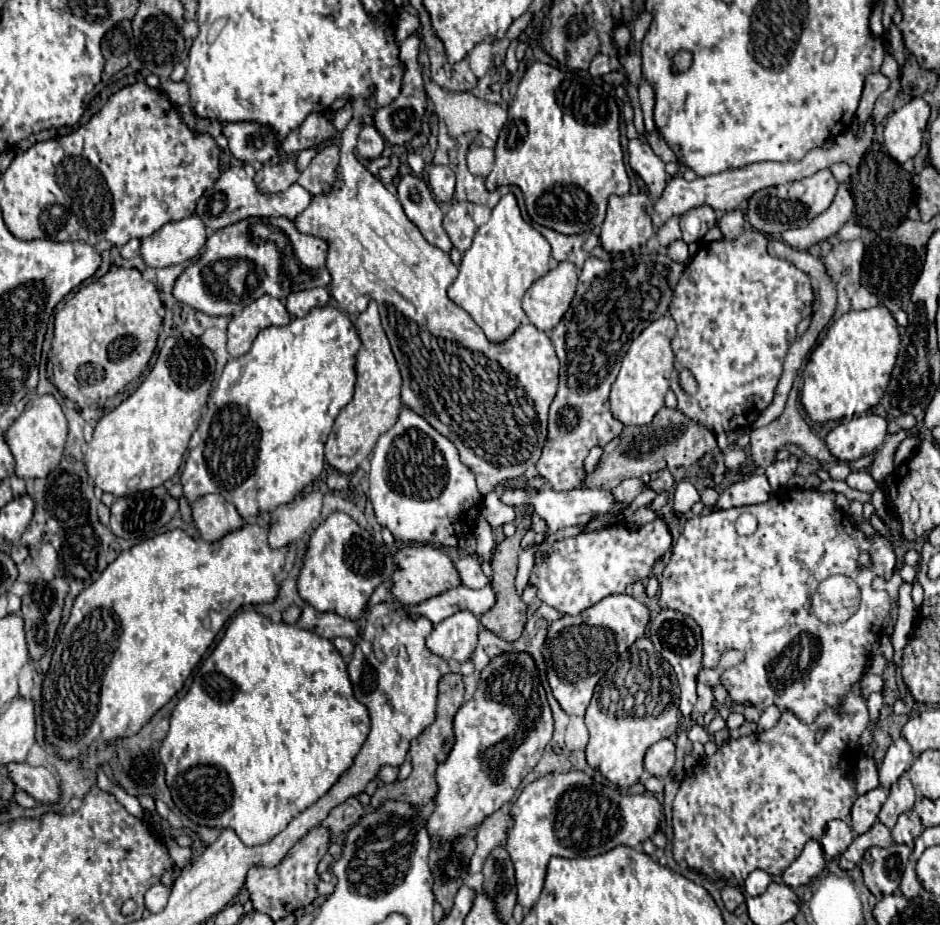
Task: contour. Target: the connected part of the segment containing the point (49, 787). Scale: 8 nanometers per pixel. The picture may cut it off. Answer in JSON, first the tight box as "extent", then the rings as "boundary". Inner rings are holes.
{"extent":[8,763,62,803],"boundary":[[[10,763],[8,775],[16,783],[18,789],[26,791],[30,797],[34,797],[38,803],[58,803],[62,793],[60,793],[60,783],[52,775],[50,769],[46,767],[28,767],[26,763]]]}

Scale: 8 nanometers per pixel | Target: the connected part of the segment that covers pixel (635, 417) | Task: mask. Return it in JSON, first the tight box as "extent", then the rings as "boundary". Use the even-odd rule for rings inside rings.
{"extent":[610,315,676,425],"boundary":[[[670,315],[652,321],[630,345],[616,383],[610,393],[610,409],[624,425],[648,425],[654,415],[664,407],[664,395],[668,391],[668,379],[674,365],[670,341],[676,335],[676,323]]]}

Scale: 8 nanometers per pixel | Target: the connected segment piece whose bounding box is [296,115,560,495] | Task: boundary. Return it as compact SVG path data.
M354 117L342 133L338 177L344 185L330 195L314 197L310 207L296 217L296 227L300 233L322 237L330 243L326 261L332 273L330 293L340 309L356 315L356 309L368 305L368 297L378 303L382 327L404 381L402 403L422 415L436 431L458 447L462 463L476 473L478 489L486 495L496 483L524 475L540 459L546 443L548 407L558 389L558 357L548 335L538 331L532 323L520 325L504 343L490 343L472 317L448 299L446 289L458 275L450 255L424 241L416 225L406 217L400 201L378 177L370 175L354 155L356 137L364 119L368 117Z

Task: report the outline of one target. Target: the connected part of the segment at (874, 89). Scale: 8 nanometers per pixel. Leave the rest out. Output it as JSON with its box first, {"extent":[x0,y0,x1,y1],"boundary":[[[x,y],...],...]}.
{"extent":[856,73,890,123],"boundary":[[[874,73],[874,75],[868,75],[868,77],[866,77],[862,101],[860,101],[858,111],[856,111],[858,123],[866,123],[866,121],[870,119],[876,99],[878,99],[888,87],[890,87],[890,79],[886,79],[882,73]]]}

